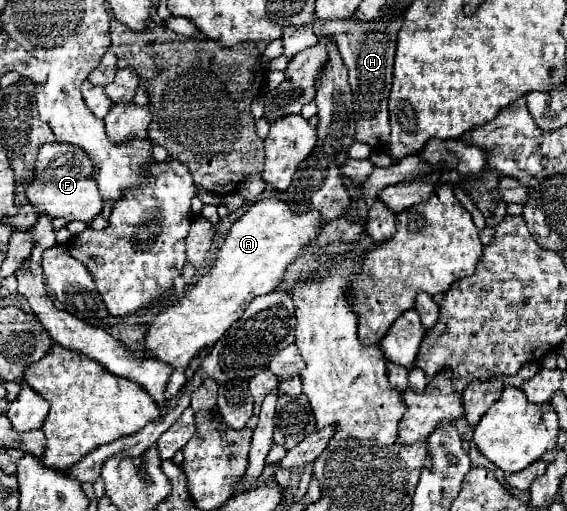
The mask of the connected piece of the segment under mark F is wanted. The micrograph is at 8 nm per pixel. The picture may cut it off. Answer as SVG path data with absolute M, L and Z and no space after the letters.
M43 144L39 146L39 154L35 160L33 178L27 182L27 198L39 210L41 216L47 218L65 218L91 222L103 210L103 200L97 192L97 184L91 178L91 160L79 148L71 144Z

